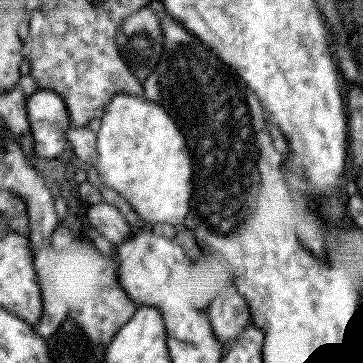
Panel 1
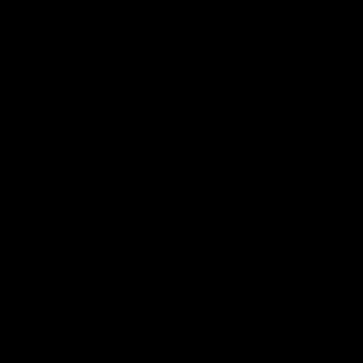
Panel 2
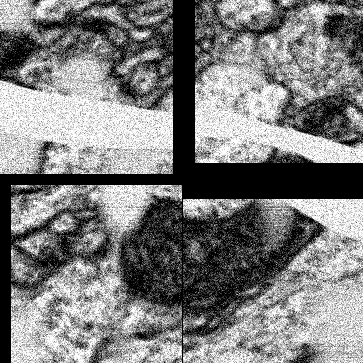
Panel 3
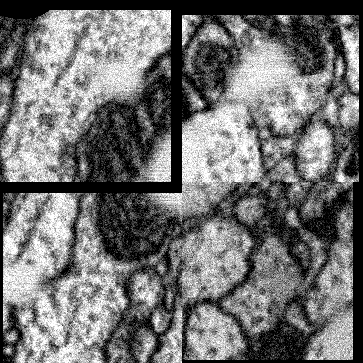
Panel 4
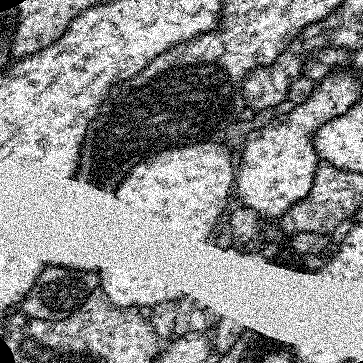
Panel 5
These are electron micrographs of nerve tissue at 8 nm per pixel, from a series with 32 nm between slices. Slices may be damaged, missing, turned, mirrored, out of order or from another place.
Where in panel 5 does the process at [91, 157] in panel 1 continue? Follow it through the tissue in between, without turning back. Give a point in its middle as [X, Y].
[163, 317]

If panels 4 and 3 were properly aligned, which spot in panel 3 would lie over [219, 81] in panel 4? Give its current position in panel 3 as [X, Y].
[310, 116]

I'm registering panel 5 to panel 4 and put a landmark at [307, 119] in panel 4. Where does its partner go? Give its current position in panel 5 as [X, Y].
[150, 355]

